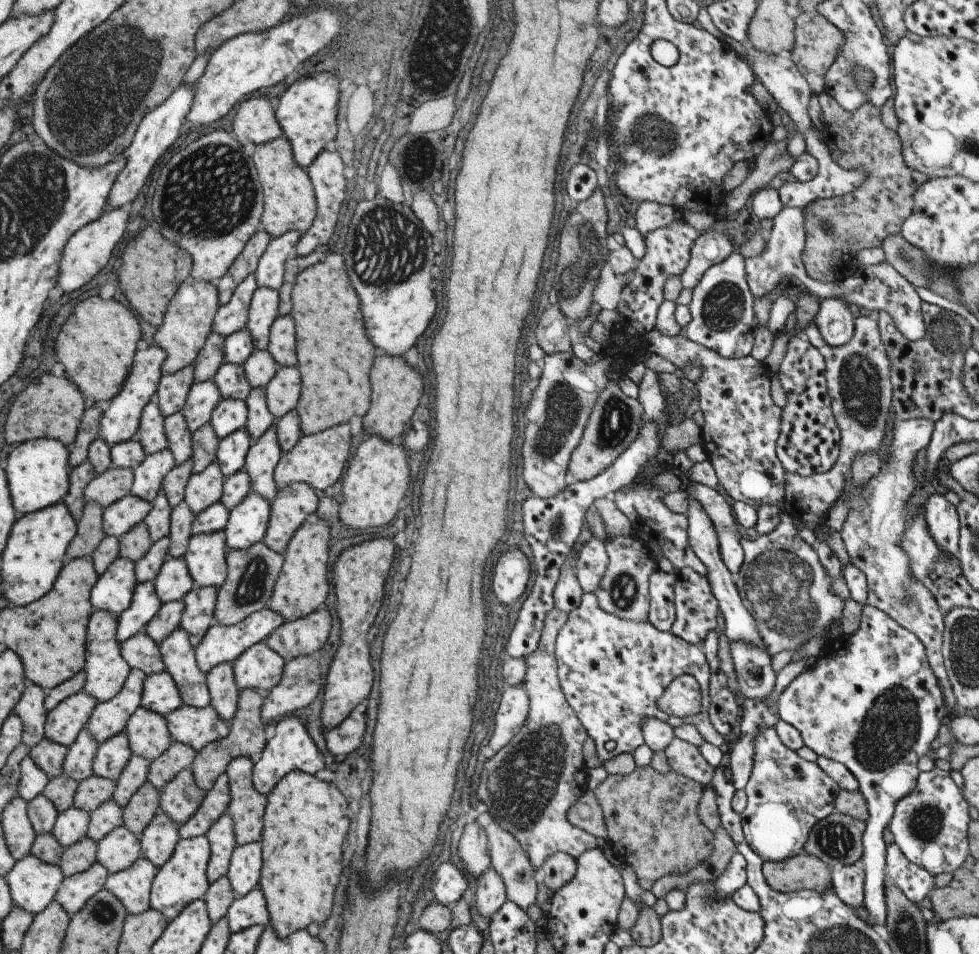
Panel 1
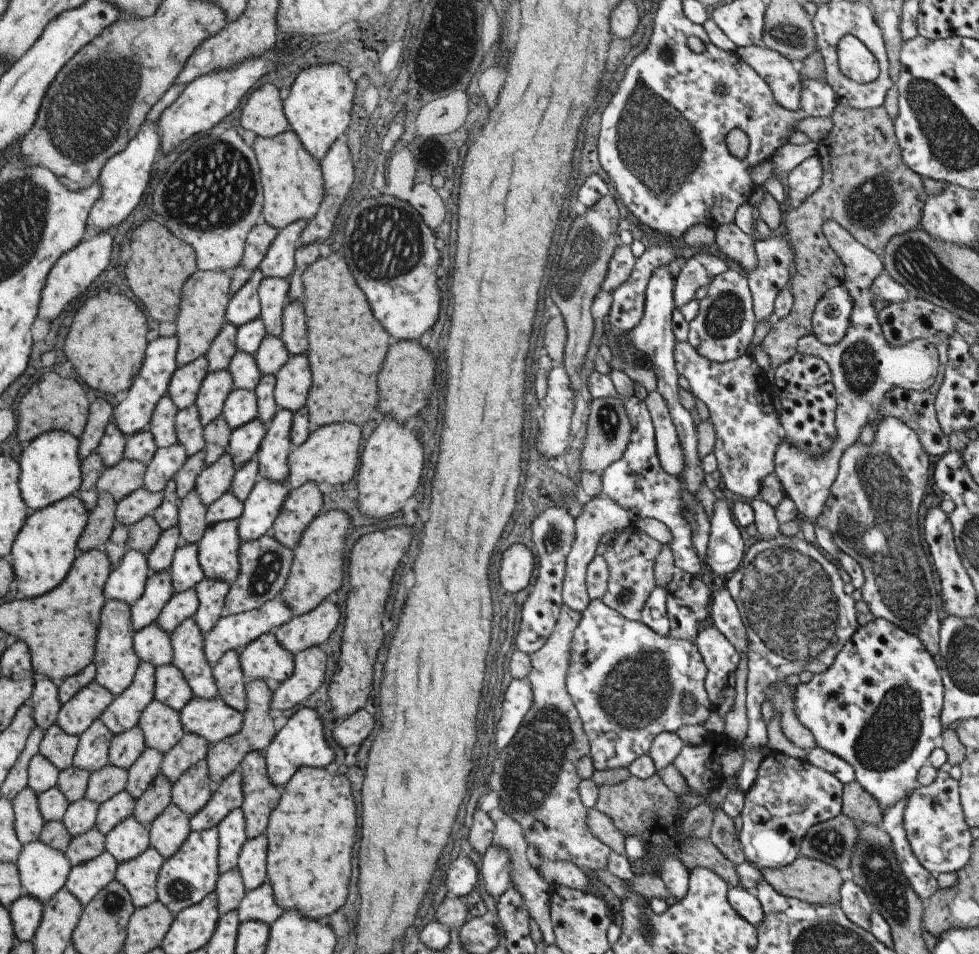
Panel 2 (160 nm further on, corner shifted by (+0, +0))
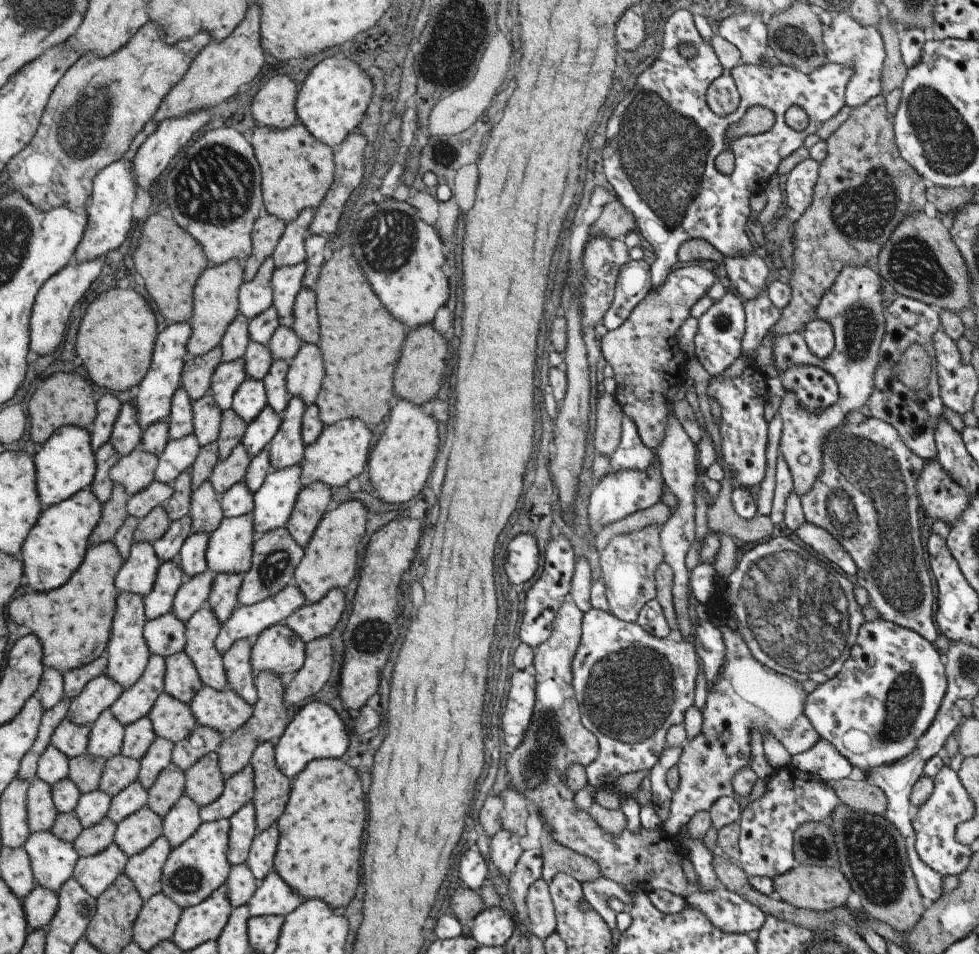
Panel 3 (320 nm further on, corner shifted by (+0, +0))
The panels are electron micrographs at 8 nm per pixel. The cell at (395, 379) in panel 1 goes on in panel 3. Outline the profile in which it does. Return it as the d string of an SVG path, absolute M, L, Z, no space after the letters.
M423 324L407 334L407 340L401 348L401 358L395 368L393 376L393 390L397 396L411 400L413 404L423 404L437 394L443 380L445 370L445 354L447 354L447 342L437 334L429 324Z

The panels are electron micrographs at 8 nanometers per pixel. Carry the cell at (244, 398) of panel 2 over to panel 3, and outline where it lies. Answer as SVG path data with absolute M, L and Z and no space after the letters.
M246 377L233 393L230 407L242 421L250 423L265 408L266 394L262 379Z

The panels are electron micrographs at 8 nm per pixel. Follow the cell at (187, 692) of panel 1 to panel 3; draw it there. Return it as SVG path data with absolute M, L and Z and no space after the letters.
M209 606L199 607L185 622L185 646L182 650L195 665L203 685L215 690L227 686L222 654L214 645L220 622Z

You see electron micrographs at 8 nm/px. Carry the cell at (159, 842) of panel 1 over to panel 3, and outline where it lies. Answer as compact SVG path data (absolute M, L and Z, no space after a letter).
M181 795L179 800L162 816L162 834L170 848L179 846L191 836L202 820L199 816L201 807L195 804L187 795Z

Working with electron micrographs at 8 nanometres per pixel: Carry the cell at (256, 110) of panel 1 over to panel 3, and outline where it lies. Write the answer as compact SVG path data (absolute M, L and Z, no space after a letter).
M287 76L269 78L251 100L251 116L257 124L286 129L297 122L294 109L298 90Z

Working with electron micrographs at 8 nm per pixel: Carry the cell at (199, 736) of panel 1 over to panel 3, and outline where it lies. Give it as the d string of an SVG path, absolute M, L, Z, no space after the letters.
M202 685L188 705L197 725L213 727L223 736L230 735L247 722L252 713L252 705L229 686L215 690Z

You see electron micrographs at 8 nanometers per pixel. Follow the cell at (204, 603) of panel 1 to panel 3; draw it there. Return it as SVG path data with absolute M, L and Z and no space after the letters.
M217 573L213 579L206 606L209 606L220 624L237 607L236 598L243 577L241 573Z

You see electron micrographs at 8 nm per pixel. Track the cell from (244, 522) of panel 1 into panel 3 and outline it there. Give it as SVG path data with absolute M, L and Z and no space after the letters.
M300 464L271 470L263 484L252 494L254 507L251 514L255 537L286 526L302 487Z

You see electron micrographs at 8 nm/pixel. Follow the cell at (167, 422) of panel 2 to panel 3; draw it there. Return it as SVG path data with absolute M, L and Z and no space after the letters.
M177 387L172 396L167 421L169 439L180 439L192 433L192 400L183 387Z

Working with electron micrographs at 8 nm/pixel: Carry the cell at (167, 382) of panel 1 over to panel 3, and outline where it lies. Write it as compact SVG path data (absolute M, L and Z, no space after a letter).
M217 345L202 355L187 356L184 359L179 387L185 389L192 402L209 392L211 375L220 363L221 353Z

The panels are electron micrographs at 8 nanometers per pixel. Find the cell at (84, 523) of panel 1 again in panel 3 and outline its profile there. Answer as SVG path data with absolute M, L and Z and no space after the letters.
M115 483L112 486L111 496L109 500L102 504L99 520L91 531L90 538L88 539L89 546L112 540L114 534L119 530L119 527L128 515L126 513L128 498L128 494L119 483Z

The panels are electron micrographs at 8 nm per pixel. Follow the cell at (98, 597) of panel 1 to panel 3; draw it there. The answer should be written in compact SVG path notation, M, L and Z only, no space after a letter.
M133 542L127 560L124 560L119 572L115 575L116 590L137 593L142 597L147 596L151 592L160 564L151 543Z

